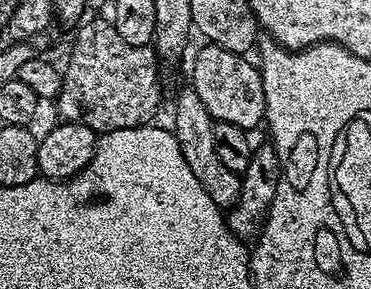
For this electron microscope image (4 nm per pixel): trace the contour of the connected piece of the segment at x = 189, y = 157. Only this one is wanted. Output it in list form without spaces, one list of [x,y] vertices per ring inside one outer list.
[[[186,84],[176,98],[176,108],[174,110],[174,124],[172,131],[177,141],[181,143],[181,154],[184,160],[192,169],[192,174],[200,181],[200,186],[204,187],[208,196],[212,198],[218,208],[229,210],[238,204],[242,179],[239,173],[229,170],[224,165],[220,156],[216,154],[215,142],[215,120],[208,114],[208,108],[196,94],[193,85]]]

